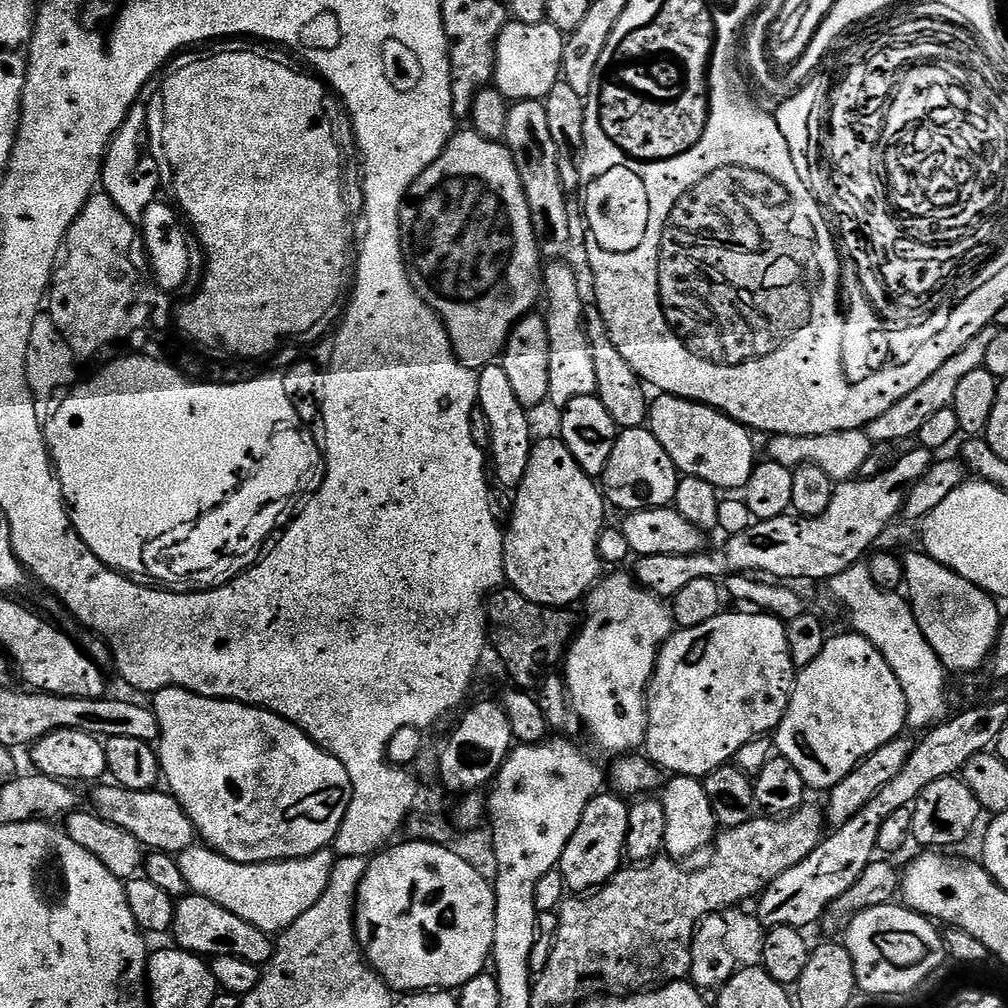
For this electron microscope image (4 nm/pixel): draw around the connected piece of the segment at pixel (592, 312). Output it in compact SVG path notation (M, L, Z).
M595 306L584 309L584 322L588 333L588 345L594 358L594 378L596 379L596 395L599 396L602 406L610 410L617 429L643 428L648 423L648 409L650 396L647 396L646 385L640 375L618 354L618 346L610 338L610 330L606 330L606 322Z

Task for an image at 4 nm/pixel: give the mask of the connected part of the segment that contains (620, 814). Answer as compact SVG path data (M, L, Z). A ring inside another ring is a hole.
M598 794L588 803L582 822L578 830L574 830L574 838L570 838L560 859L558 871L569 893L591 893L608 883L625 863L629 805L619 795L604 795Z

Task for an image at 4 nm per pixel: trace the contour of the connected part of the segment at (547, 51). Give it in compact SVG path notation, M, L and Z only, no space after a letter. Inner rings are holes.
M513 19L505 24L496 40L496 74L494 86L510 102L518 100L543 101L561 79L565 33L550 23L531 24Z

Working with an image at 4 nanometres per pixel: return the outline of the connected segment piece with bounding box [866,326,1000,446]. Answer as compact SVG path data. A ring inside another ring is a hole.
M993 326L982 330L982 334L974 334L974 338L970 338L970 342L966 342L966 346L962 346L962 350L958 350L958 354L954 354L954 358L947 358L946 363L939 367L937 372L930 374L930 378L926 378L926 382L922 382L922 386L910 390L910 394L906 394L906 398L902 398L902 402L894 402L894 406L890 406L890 410L886 410L886 414L874 418L874 422L870 422L866 429L870 442L874 446L900 444L903 440L910 439L911 436L912 439L919 437L922 426L926 426L926 422L930 422L930 418L934 418L934 414L938 414L938 410L952 407L954 393L958 391L962 378L966 378L966 374L971 374L974 370L984 366L986 350L992 345L998 333L1000 333L1000 328Z

